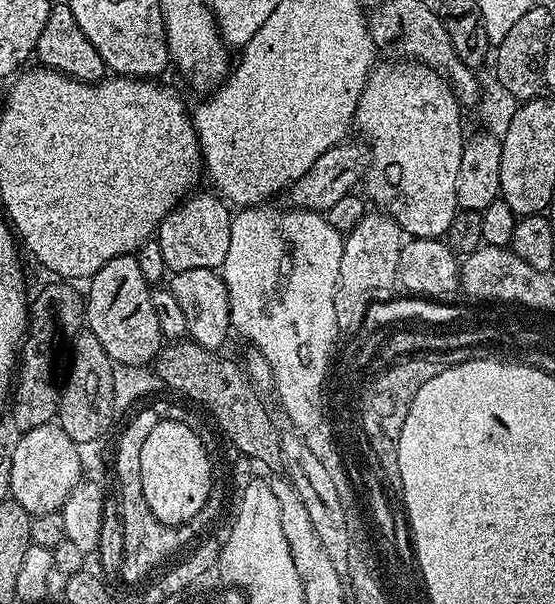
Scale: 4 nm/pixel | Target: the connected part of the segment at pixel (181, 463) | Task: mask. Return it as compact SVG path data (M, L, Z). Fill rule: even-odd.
M162 417L155 424L155 428L144 441L143 452L140 453L140 475L143 480L143 497L147 499L147 508L155 512L155 519L171 527L179 527L190 519L189 510L197 508L197 468L199 468L199 454L197 450L204 448L198 431L189 427L185 422L176 422L173 418Z

